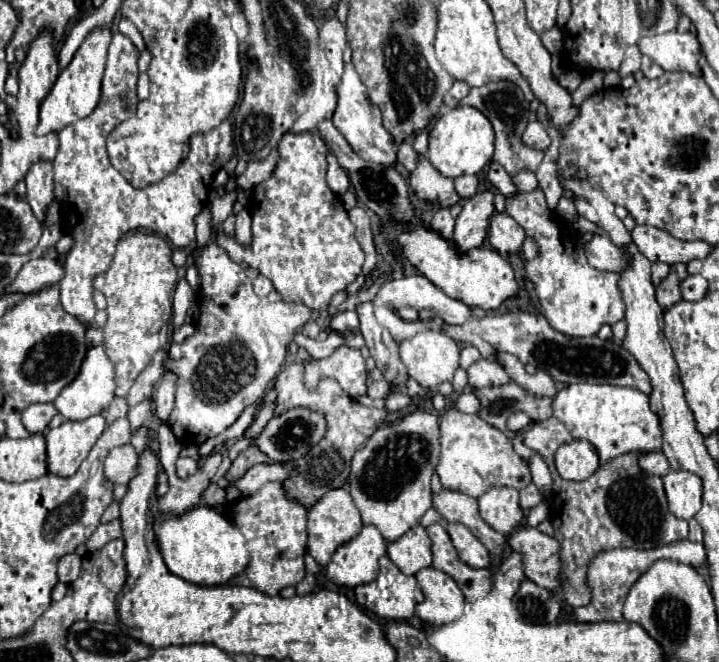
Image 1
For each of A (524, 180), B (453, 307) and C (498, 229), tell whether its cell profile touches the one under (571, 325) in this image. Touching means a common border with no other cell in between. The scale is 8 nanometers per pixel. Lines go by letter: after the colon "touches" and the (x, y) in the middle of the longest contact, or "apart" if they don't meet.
A: touches (527, 191)
B: apart
C: touches (516, 223)

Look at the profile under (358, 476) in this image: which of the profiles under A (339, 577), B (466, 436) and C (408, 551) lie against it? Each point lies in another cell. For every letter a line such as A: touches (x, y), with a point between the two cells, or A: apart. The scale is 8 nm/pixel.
A: touches (378, 531)
B: touches (438, 443)
C: touches (404, 533)

